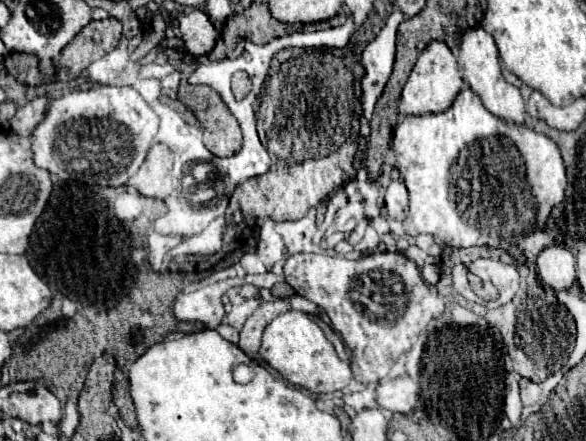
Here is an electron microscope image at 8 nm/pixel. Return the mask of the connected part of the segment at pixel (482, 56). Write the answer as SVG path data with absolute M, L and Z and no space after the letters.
M481 26L471 28L465 32L461 46L459 46L459 68L463 74L463 80L471 86L471 90L475 90L475 94L481 98L483 106L497 118L503 118L507 122L515 122L515 124L523 124L525 122L525 104L523 98L519 94L519 88L511 86L509 82L505 82L503 74L501 74L501 62L499 62L499 54L497 54L497 46L491 34L487 34Z

